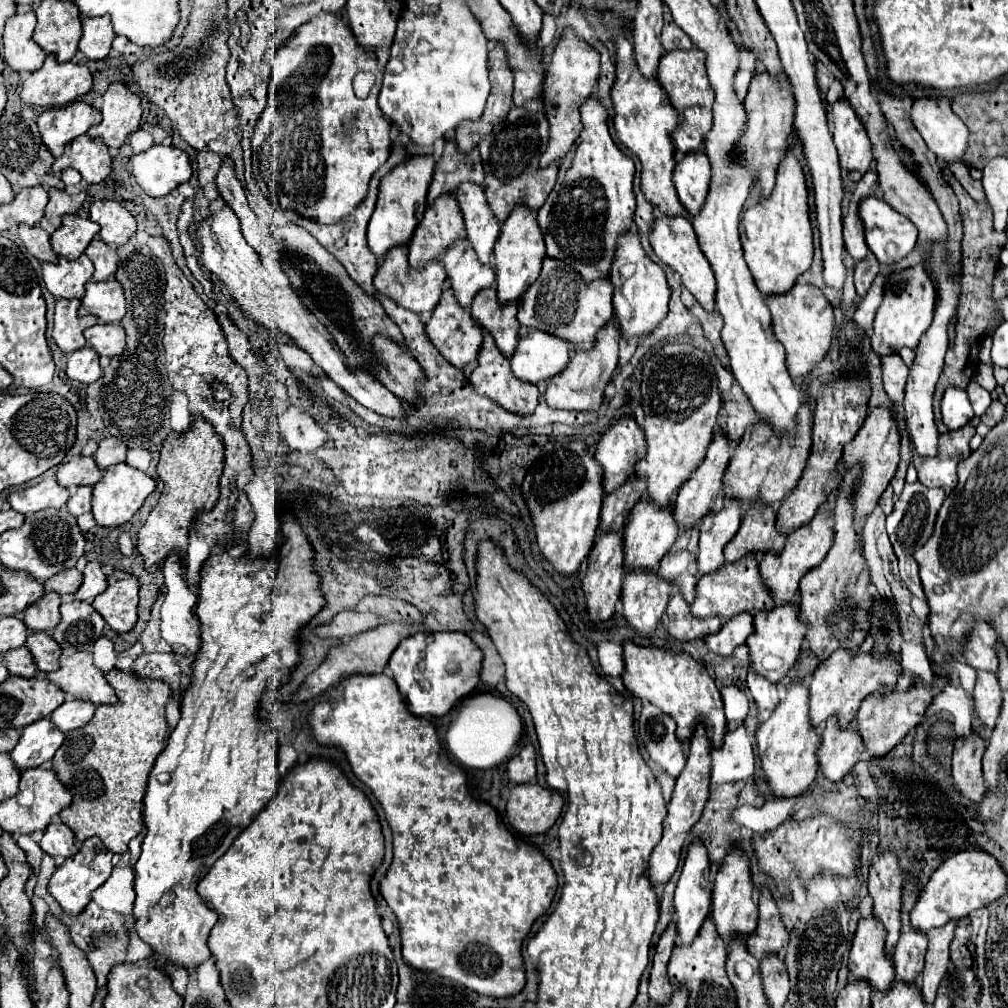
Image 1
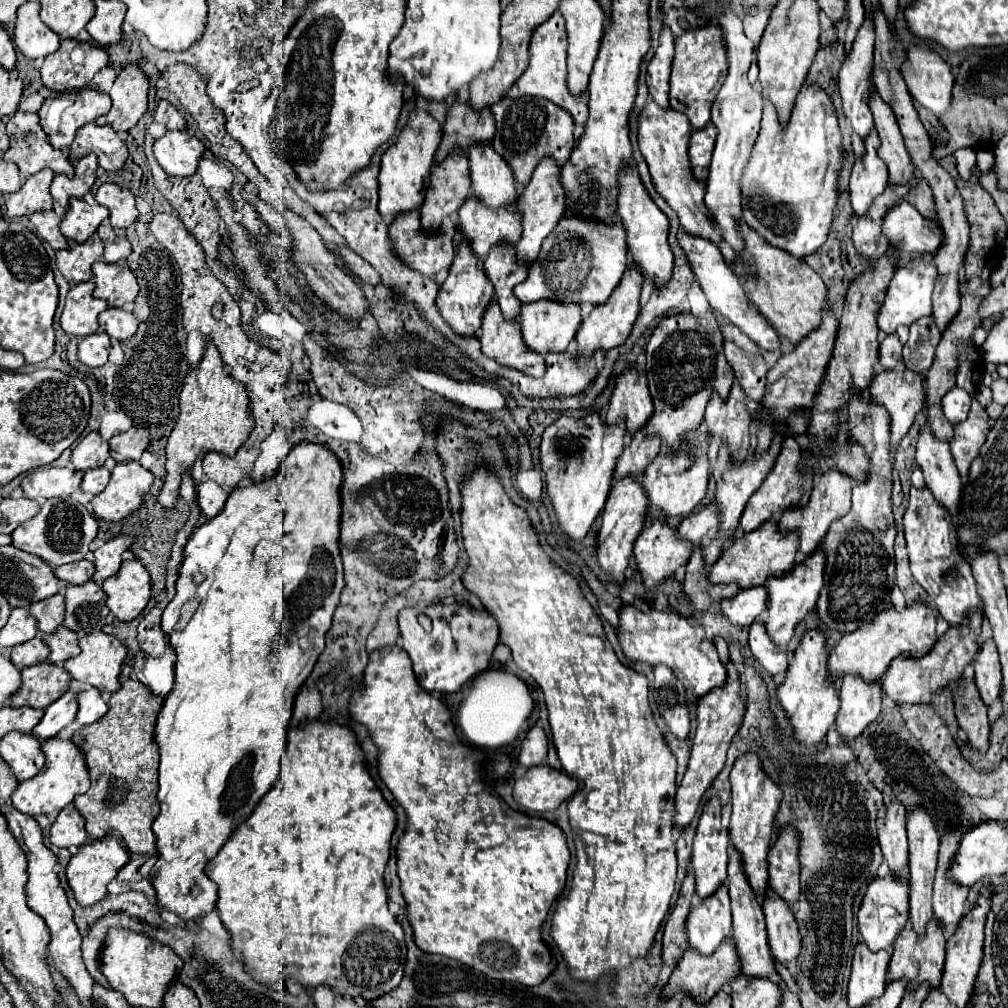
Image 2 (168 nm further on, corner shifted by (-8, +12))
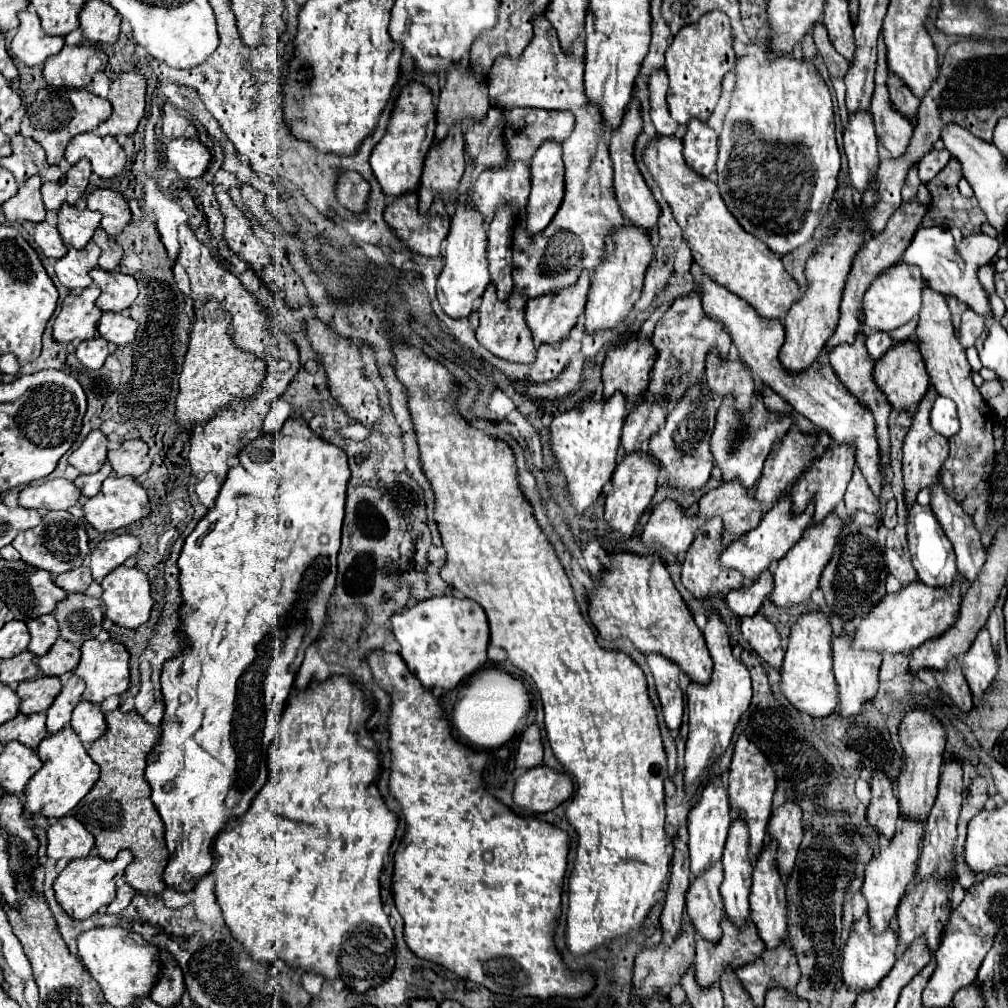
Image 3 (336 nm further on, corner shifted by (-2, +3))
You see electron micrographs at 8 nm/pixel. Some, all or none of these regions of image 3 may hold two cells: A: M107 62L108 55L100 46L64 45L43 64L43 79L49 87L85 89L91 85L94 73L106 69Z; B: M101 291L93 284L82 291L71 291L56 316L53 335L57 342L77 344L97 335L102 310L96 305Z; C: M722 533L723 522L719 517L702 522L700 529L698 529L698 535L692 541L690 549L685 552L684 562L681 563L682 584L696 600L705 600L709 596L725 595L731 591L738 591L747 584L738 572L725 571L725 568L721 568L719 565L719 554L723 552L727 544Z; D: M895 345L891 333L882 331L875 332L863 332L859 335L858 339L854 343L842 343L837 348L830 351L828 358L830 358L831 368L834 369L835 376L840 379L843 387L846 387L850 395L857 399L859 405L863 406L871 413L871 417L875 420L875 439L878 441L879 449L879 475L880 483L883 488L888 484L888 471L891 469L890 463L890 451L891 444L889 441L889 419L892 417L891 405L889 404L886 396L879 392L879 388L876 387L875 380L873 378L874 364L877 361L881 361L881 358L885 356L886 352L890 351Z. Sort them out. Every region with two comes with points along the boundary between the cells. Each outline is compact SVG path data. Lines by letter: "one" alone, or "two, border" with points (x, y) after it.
A: one
B: one
C: one
D: two, border (866, 332), (864, 337), (865, 348), (874, 363)

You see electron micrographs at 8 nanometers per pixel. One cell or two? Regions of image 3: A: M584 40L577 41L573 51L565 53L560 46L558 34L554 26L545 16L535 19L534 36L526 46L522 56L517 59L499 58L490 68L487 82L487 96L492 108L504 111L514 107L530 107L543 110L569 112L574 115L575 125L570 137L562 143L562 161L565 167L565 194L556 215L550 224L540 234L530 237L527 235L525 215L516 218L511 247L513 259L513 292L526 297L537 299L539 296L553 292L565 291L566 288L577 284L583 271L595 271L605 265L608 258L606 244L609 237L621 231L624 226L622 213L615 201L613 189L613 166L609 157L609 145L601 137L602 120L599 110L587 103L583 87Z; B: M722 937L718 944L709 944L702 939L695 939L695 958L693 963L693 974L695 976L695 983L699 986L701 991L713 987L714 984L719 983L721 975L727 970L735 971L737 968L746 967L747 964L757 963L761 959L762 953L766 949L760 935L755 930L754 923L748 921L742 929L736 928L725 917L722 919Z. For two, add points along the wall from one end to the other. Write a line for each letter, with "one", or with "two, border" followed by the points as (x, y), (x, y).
A: one
B: one

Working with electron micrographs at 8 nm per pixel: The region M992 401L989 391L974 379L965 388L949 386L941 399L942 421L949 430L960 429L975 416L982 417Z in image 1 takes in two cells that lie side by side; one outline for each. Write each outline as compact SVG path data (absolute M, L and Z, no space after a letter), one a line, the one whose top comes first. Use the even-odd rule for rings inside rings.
M971 379L970 383L968 383L968 386L965 388L975 416L982 417L984 412L988 410L988 407L990 407L993 401L989 391L984 389L982 385L979 385L976 381L974 381L974 379Z
M949 386L941 399L942 421L949 430L960 429L969 424L975 413L966 388Z

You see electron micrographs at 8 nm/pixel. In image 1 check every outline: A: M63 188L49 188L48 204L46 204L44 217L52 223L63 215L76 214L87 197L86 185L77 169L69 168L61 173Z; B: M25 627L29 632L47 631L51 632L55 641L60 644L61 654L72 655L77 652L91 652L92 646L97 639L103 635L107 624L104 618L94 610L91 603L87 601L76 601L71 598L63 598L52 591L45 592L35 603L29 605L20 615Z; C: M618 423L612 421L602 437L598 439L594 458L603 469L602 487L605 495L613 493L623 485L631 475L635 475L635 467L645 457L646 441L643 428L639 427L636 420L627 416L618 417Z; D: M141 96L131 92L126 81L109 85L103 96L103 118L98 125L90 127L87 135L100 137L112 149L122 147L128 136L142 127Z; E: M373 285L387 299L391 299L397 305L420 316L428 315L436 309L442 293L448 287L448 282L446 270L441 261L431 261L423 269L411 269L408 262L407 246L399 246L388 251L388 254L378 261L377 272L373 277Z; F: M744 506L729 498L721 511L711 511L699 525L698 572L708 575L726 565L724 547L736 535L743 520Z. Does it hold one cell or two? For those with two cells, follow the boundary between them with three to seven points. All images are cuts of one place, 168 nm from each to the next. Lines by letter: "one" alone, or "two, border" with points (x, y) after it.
A: one
B: two, border (63, 600), (58, 608), (60, 618), (51, 632)
C: one
D: one
E: one
F: one

